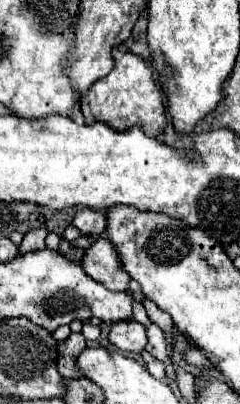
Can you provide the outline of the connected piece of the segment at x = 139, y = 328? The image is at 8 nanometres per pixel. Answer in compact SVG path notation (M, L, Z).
M136 320L112 324L108 338L116 348L120 348L124 352L142 352L144 346L148 344L146 326L138 324Z

